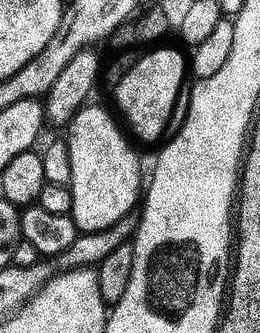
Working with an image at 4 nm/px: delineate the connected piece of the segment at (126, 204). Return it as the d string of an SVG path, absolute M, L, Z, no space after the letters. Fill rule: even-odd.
M84 107L66 128L67 155L72 171L71 217L80 234L110 230L110 226L137 211L142 200L140 156L132 149L133 141L111 111L92 107Z

